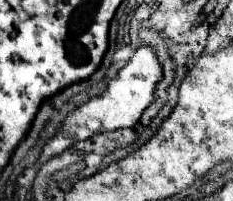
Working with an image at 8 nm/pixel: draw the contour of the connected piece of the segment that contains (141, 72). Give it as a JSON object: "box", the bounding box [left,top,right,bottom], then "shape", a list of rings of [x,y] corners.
{"box":[41,44,163,160],"shape":[[[143,44],[135,54],[133,58],[127,62],[125,68],[121,68],[121,72],[109,82],[107,90],[89,100],[87,104],[79,106],[73,114],[69,114],[61,126],[61,130],[55,134],[55,138],[43,148],[43,154],[41,156],[47,156],[47,160],[63,154],[67,148],[71,148],[75,142],[81,142],[81,140],[89,140],[91,136],[95,134],[101,134],[101,132],[115,132],[115,130],[123,130],[123,128],[133,128],[141,114],[145,112],[145,108],[149,104],[153,104],[155,100],[155,90],[157,90],[157,84],[163,80],[163,66],[157,58],[157,52]]]}

